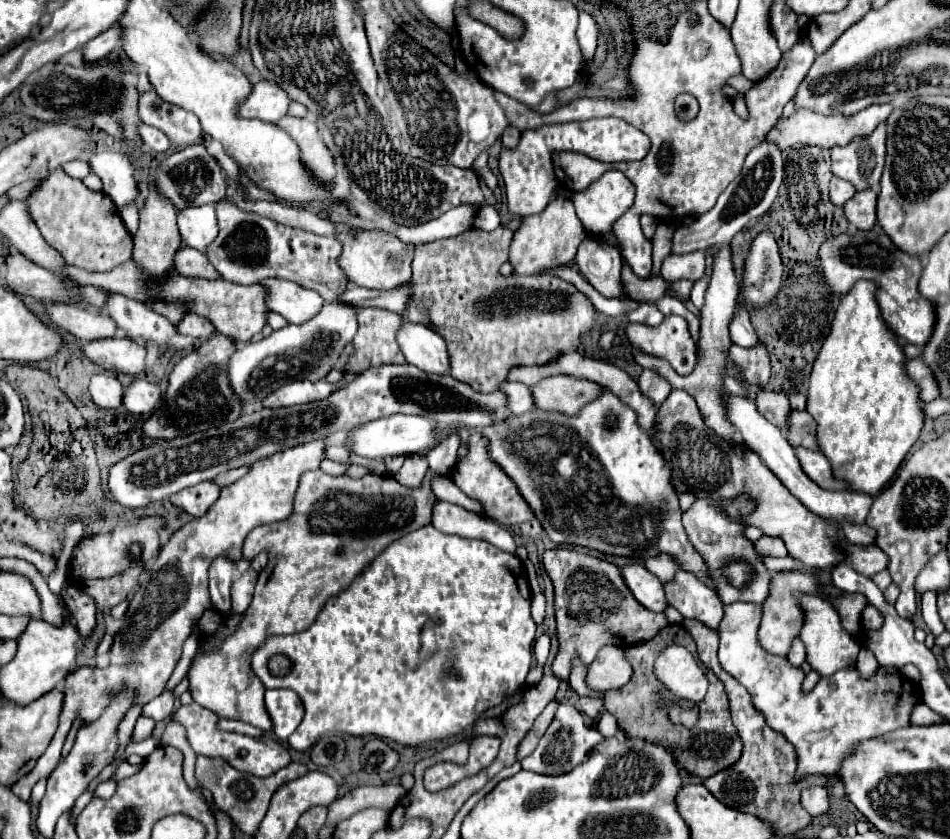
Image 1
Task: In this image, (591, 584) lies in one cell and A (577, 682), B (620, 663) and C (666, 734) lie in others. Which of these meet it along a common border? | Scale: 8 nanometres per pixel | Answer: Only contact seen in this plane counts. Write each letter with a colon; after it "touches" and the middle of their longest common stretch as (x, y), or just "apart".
A: touches (570, 662)
B: touches (604, 646)
C: touches (647, 640)

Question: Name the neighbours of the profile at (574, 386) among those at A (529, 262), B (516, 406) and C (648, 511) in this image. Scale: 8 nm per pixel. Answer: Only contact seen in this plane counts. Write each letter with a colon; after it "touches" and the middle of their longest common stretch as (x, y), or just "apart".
A: apart
B: touches (532, 396)
C: touches (570, 414)

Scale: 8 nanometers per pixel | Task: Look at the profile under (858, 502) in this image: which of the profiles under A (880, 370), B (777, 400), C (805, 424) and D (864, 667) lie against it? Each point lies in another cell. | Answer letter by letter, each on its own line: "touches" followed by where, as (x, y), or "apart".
A: touches (864, 492)
B: touches (767, 418)
C: touches (787, 440)
D: apart

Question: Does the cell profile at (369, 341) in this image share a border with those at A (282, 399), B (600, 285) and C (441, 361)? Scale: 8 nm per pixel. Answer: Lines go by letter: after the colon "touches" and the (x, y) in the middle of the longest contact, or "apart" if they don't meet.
A: touches (352, 372)
B: apart
C: touches (397, 341)

